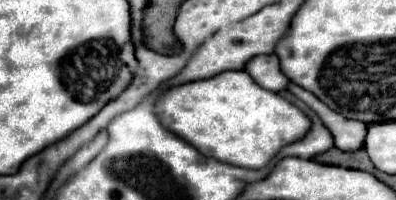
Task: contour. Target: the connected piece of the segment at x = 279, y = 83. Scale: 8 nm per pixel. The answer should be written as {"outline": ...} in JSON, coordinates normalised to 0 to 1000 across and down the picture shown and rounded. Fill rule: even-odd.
{"outline":[[[674,275],[674,285],[644,285],[619,325],[619,355],[639,385],[649,425],[679,455],[710,455],[725,435],[725,385],[705,345],[705,295],[699,275]]]}

